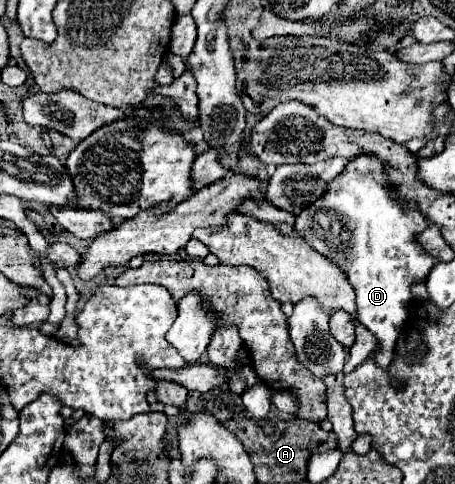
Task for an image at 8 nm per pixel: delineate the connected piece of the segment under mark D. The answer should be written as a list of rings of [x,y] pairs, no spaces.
[[[358,154],[350,158],[346,168],[328,182],[326,192],[310,208],[304,208],[296,216],[296,234],[302,236],[308,246],[326,256],[332,264],[336,264],[356,290],[356,318],[382,344],[382,354],[376,356],[380,366],[388,366],[388,362],[394,358],[392,350],[396,338],[404,320],[408,318],[408,302],[412,298],[410,288],[418,282],[424,282],[438,260],[418,242],[418,234],[422,234],[428,226],[430,222],[426,216],[418,210],[416,204],[400,194],[400,190],[390,182],[388,172],[384,170],[384,162],[374,154]]]

